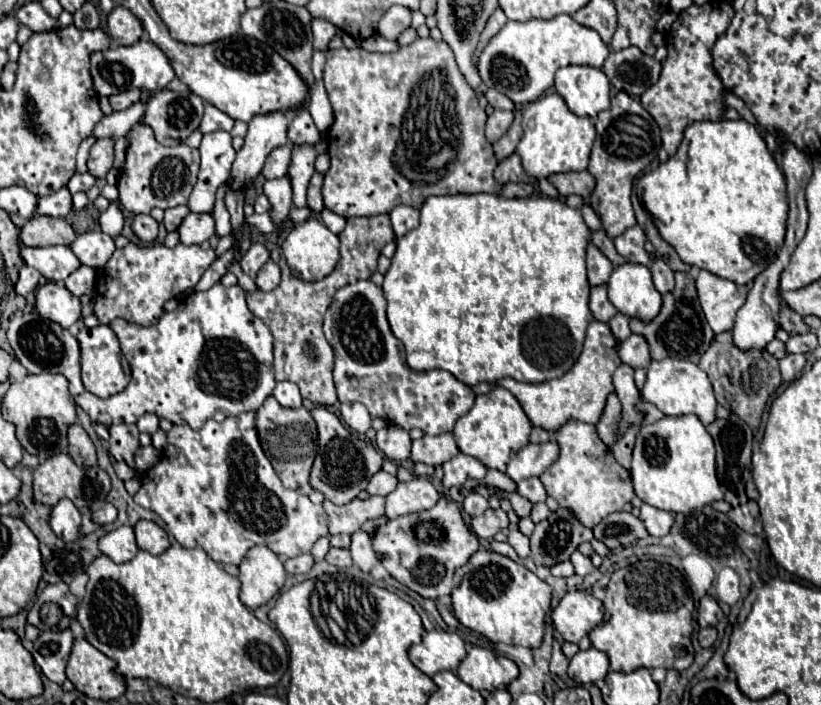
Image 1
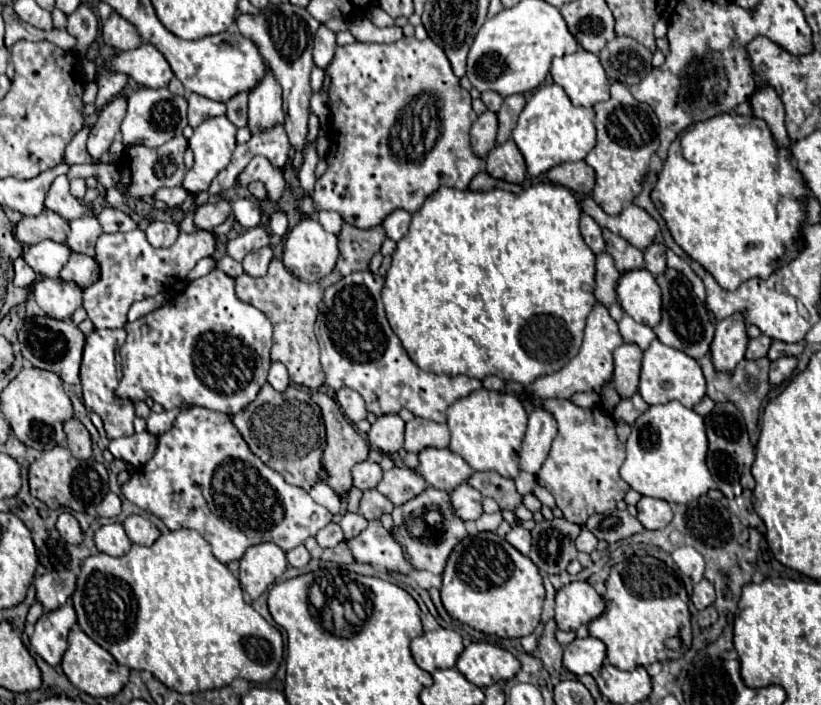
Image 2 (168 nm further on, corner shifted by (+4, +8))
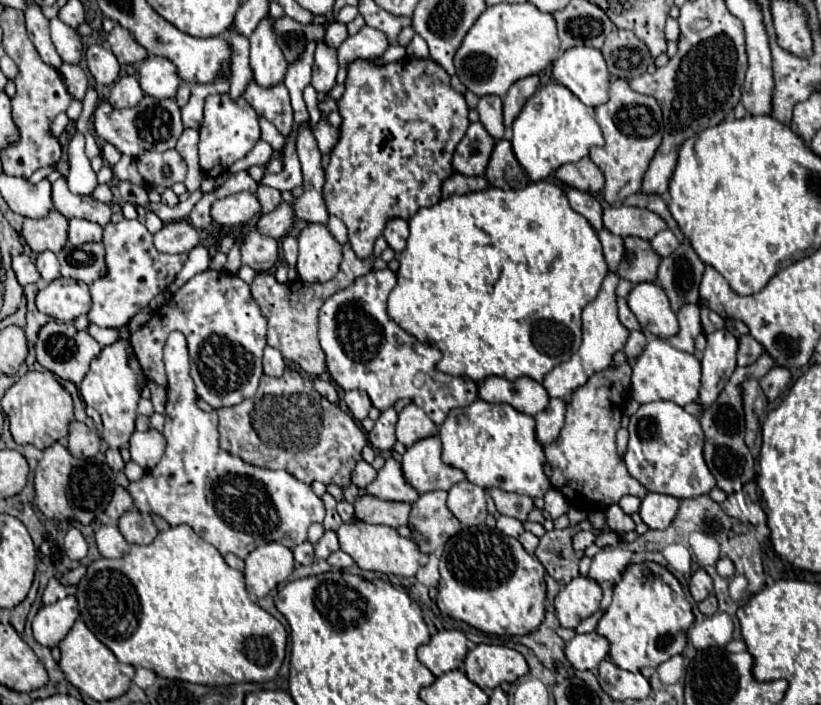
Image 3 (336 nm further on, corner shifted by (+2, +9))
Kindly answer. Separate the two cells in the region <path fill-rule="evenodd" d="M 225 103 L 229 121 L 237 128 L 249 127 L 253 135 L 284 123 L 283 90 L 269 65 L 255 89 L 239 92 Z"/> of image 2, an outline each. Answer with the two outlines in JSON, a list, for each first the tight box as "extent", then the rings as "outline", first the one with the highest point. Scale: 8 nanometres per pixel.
[{"extent":[248,65,283,135],"outline":[[[267,65],[259,85],[249,92],[248,127],[254,135],[283,123],[283,90]]]},{"extent":[225,92,249,128],"outline":[[[239,92],[225,103],[227,107],[225,116],[229,121],[232,121],[237,128],[248,127],[249,93]]]}]

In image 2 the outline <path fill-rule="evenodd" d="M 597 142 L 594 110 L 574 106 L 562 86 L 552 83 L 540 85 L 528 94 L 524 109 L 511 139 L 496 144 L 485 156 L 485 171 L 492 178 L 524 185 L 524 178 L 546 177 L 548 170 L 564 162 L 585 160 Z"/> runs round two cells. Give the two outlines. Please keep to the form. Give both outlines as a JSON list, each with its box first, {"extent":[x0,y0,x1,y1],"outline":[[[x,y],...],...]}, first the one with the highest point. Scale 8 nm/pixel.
[{"extent":[511,83,597,178],"outline":[[[552,83],[540,85],[528,94],[524,109],[511,136],[525,160],[528,178],[546,177],[548,170],[564,162],[585,160],[597,142],[594,110],[574,106],[562,86]]]},{"extent":[485,139,528,185],"outline":[[[509,139],[504,144],[496,144],[494,149],[485,156],[485,171],[492,178],[506,182],[524,185],[528,180],[525,160],[514,140]]]}]

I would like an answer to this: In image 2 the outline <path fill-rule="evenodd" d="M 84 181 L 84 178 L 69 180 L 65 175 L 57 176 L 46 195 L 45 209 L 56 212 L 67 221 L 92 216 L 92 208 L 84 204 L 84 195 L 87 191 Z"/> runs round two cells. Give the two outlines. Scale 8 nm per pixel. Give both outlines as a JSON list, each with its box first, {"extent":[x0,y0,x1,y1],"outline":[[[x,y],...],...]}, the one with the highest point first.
[{"extent":[45,175,93,221],"outline":[[[59,175],[53,180],[45,198],[45,209],[56,212],[67,221],[93,215],[92,208],[88,204],[72,196],[69,178],[65,175]]]},{"extent":[69,178,87,201],"outline":[[[73,178],[73,180],[69,180],[69,189],[72,196],[82,201],[84,201],[84,195],[87,191],[87,185],[84,181],[84,178]]]}]

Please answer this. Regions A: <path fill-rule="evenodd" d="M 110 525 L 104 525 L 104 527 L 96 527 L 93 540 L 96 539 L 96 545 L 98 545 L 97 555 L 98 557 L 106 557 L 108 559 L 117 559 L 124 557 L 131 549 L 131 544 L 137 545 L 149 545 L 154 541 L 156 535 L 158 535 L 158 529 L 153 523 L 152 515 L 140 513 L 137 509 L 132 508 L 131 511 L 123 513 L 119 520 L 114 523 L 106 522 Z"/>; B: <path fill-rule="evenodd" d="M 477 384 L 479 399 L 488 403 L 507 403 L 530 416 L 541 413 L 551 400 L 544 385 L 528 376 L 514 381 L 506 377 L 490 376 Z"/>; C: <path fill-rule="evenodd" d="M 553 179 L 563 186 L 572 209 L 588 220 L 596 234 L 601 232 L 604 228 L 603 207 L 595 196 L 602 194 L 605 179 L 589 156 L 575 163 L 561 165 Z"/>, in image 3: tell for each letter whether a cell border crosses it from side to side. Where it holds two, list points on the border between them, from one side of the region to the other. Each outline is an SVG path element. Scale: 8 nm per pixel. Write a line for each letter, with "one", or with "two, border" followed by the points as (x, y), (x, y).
A: two, border (115, 523), (119, 532), (131, 543)
B: one
C: two, border (563, 186), (572, 186), (589, 192), (594, 196)

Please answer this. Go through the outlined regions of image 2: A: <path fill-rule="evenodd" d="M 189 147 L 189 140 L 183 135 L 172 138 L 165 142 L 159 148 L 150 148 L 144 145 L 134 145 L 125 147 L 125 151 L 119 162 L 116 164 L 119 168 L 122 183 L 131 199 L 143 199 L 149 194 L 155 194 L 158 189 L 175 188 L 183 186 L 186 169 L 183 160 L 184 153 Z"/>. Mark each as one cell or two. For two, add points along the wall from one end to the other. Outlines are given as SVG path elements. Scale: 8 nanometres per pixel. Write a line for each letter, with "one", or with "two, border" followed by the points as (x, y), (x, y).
A: one

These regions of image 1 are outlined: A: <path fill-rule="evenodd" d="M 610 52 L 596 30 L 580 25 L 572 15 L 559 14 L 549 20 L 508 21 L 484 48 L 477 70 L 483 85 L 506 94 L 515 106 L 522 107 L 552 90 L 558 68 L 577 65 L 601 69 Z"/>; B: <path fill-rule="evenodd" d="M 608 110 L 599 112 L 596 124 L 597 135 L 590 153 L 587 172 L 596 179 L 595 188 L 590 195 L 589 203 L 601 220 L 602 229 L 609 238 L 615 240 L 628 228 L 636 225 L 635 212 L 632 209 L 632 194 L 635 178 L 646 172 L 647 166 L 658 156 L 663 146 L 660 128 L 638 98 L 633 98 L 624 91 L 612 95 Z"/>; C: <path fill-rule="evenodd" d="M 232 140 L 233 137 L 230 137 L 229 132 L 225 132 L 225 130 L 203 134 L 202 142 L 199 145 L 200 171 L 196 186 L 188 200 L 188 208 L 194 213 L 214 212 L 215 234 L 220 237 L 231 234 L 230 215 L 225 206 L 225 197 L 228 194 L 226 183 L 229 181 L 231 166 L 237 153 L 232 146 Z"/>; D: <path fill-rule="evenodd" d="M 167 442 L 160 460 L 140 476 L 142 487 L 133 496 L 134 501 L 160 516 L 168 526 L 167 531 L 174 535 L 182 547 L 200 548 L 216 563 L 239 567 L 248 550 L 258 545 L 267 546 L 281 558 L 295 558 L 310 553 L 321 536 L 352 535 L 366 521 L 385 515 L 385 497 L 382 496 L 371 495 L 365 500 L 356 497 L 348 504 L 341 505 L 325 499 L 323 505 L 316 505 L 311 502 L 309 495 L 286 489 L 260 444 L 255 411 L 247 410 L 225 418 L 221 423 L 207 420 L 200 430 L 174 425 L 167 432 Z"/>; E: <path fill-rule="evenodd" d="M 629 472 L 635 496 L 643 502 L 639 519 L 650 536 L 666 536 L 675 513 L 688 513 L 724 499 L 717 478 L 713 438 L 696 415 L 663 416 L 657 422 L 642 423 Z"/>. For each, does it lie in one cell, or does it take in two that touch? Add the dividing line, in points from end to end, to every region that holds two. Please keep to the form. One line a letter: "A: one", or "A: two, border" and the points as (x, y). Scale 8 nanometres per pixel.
A: one
B: one
C: two, border (225, 184), (215, 193), (214, 211)
D: two, border (323, 505), (322, 507), (328, 519), (327, 527), (329, 534)
E: two, border (643, 503), (649, 503), (673, 514)

